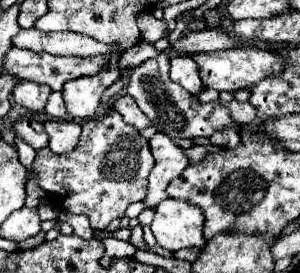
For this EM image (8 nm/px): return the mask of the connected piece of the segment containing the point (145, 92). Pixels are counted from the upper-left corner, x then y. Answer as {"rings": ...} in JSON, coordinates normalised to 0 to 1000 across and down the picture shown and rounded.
{"rings":[[[530,194],[517,216],[483,223],[477,238],[437,253],[430,267],[430,304],[423,304],[423,341],[457,370],[463,399],[510,443],[530,487],[550,487],[563,502],[703,502],[717,480],[737,473],[803,473],[803,458],[777,451],[763,429],[763,407],[730,377],[663,377],[663,363],[637,341],[623,341],[610,319],[583,311],[563,289],[563,201]]]}

